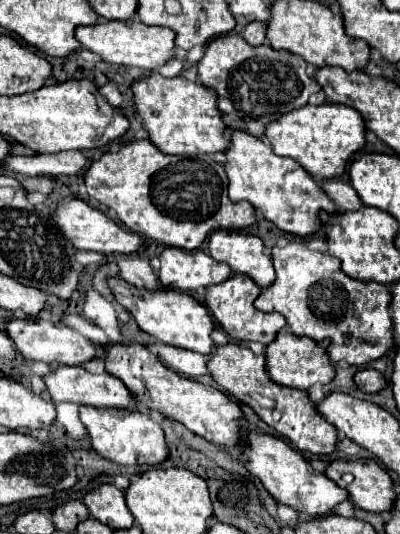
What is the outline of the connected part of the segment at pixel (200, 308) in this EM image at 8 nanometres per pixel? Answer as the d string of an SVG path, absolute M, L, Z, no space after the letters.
M110 277L108 285L116 297L116 301L120 305L124 305L136 319L138 327L156 337L162 343L174 345L174 347L182 347L182 349L190 349L202 355L212 355L212 351L216 349L210 333L214 331L214 321L208 313L208 309L204 305L200 305L194 297L190 297L188 293L180 293L180 291L146 291L146 289L138 289L130 283L126 283L120 277Z

